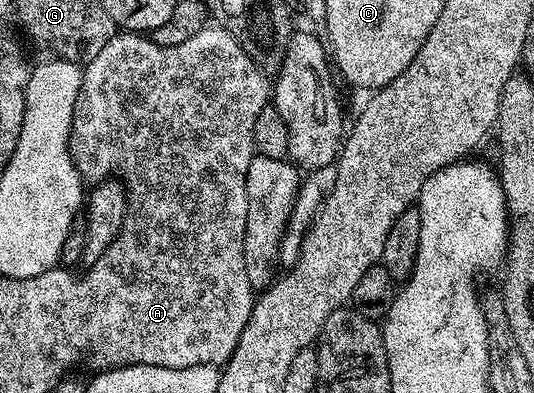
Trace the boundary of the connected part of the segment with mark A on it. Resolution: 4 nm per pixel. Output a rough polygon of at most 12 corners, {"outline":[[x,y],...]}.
{"outline":[[117,31],[71,119],[129,206],[61,357],[221,367],[266,74]]}

